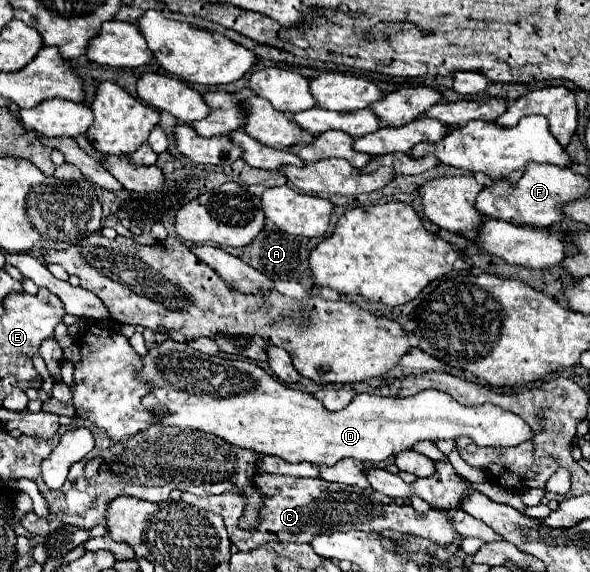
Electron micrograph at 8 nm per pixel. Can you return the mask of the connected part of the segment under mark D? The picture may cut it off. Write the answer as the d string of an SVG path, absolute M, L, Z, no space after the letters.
M166 340L144 356L140 378L150 380L154 386L142 398L144 406L148 410L160 406L170 412L160 424L204 430L236 446L280 456L292 464L306 460L332 466L340 458L356 458L368 466L392 460L398 452L412 450L422 440L436 442L468 436L476 446L504 448L534 438L534 430L518 414L492 404L468 408L436 390L422 390L406 398L362 392L346 408L330 412L312 394L286 386L254 362L208 356L190 344L174 340Z

